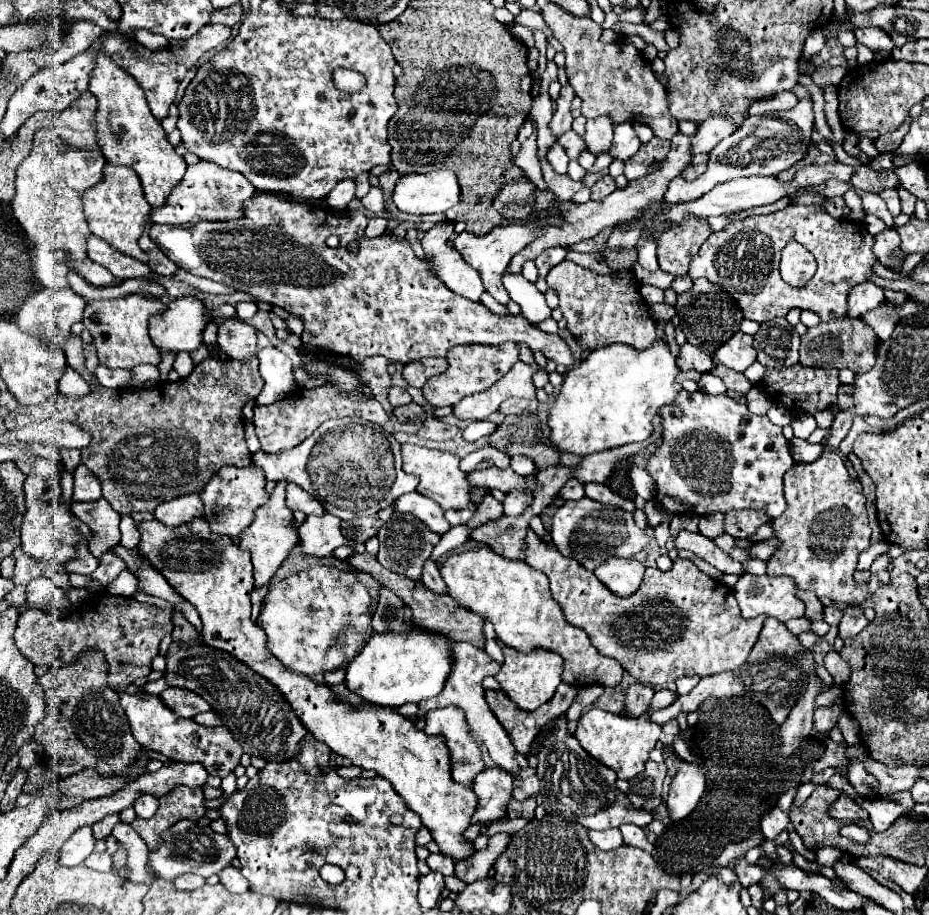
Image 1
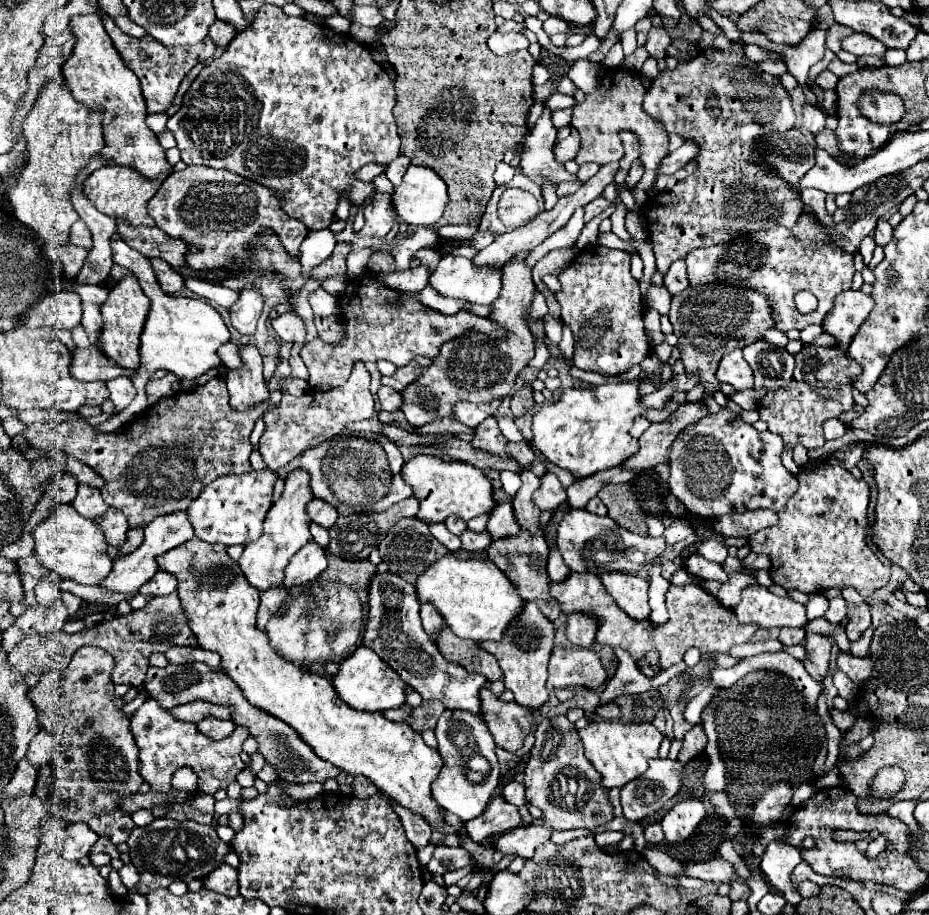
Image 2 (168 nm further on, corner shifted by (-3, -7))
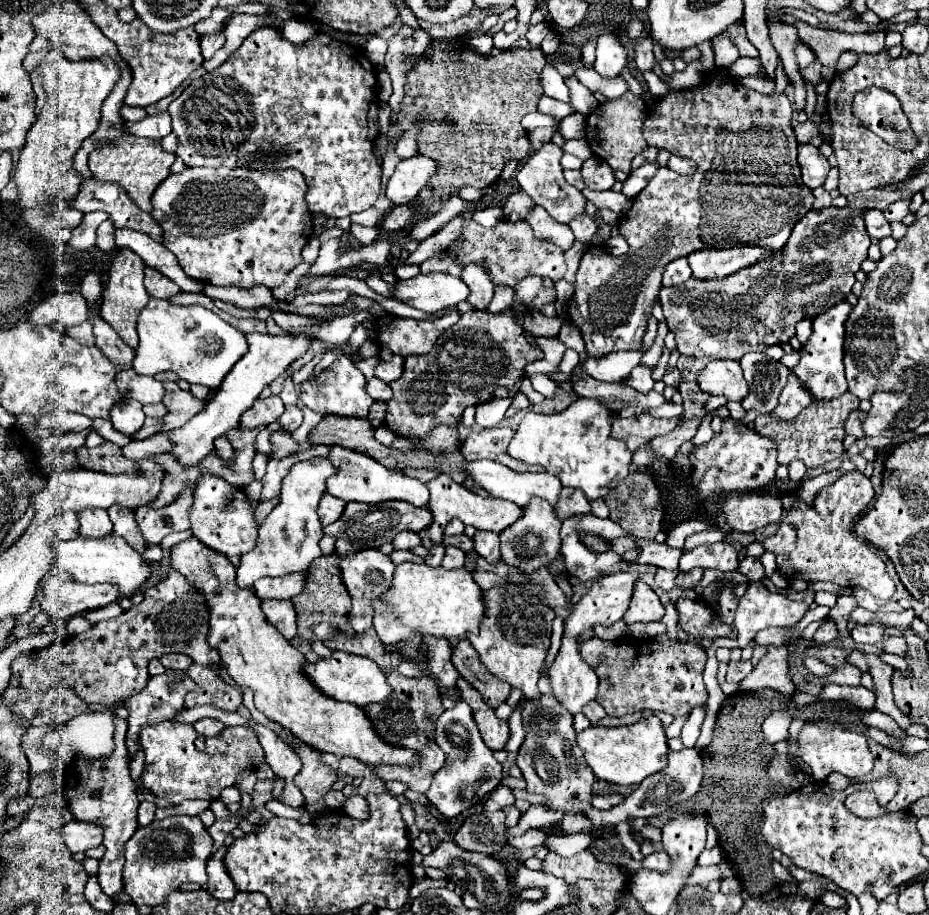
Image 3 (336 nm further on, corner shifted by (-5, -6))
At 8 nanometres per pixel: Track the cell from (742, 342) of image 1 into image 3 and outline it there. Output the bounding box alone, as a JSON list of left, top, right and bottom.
[698,359,748,401]

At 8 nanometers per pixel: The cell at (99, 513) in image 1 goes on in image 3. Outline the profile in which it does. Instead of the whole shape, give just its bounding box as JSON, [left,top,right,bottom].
[108,507,146,551]

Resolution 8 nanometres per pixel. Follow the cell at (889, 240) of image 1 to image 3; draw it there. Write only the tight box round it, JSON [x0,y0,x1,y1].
[864,209,890,239]

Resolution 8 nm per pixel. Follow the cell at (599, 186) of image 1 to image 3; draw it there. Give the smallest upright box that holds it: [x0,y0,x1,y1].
[570,213,598,243]

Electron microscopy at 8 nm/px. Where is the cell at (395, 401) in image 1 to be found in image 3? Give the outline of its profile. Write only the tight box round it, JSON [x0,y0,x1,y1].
[366,377,392,403]

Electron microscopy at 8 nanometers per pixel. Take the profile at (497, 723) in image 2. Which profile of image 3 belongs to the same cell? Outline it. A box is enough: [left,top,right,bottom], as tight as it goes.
[456,679,510,751]

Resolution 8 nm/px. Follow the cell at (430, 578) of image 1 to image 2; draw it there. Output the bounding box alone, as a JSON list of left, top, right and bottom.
[420,604,444,642]

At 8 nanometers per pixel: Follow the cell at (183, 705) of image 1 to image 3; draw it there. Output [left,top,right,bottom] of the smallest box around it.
[184,663,242,713]

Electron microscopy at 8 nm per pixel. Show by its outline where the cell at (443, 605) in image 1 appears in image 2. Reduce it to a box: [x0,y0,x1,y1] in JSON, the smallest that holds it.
[438,626,502,682]

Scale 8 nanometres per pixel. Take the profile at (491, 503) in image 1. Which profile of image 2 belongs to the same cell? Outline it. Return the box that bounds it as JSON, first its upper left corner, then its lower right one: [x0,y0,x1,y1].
[460,530,490,552]

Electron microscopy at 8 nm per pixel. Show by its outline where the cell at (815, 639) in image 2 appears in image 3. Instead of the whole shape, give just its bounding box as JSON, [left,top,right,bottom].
[814,623,838,645]

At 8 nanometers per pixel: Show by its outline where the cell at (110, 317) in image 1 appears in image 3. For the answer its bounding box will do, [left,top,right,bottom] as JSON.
[100,247,148,351]

